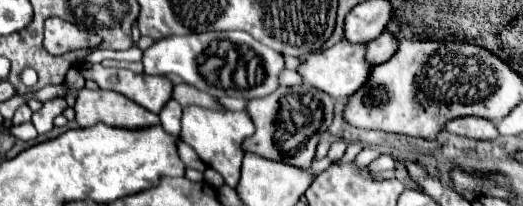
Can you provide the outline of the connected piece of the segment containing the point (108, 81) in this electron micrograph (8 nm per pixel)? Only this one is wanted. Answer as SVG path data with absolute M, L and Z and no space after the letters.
M84 64L82 74L86 80L94 80L102 90L124 94L154 114L160 112L172 94L172 82L164 76L134 74L130 70L108 70L101 64Z

